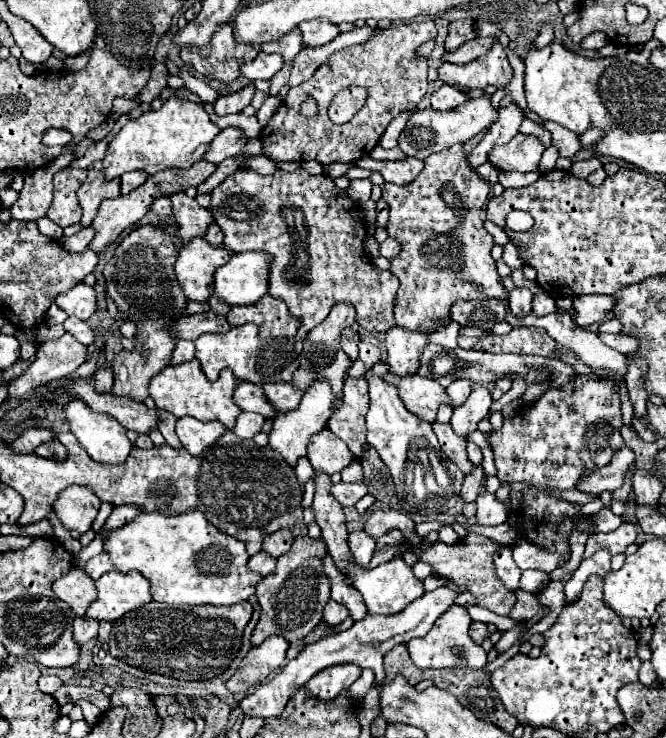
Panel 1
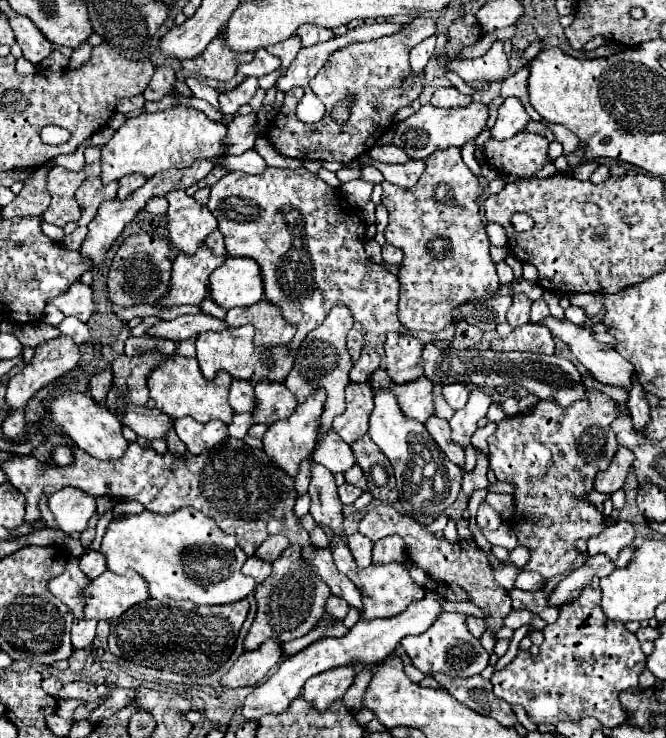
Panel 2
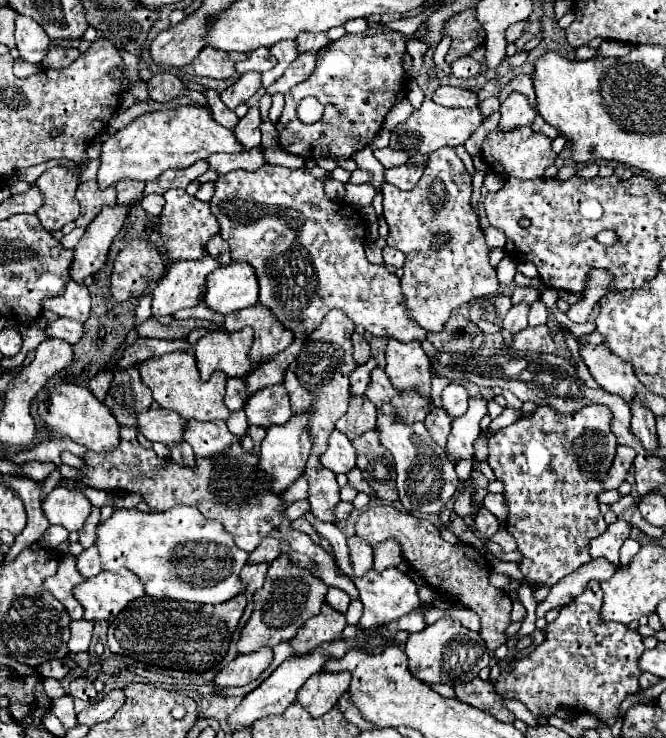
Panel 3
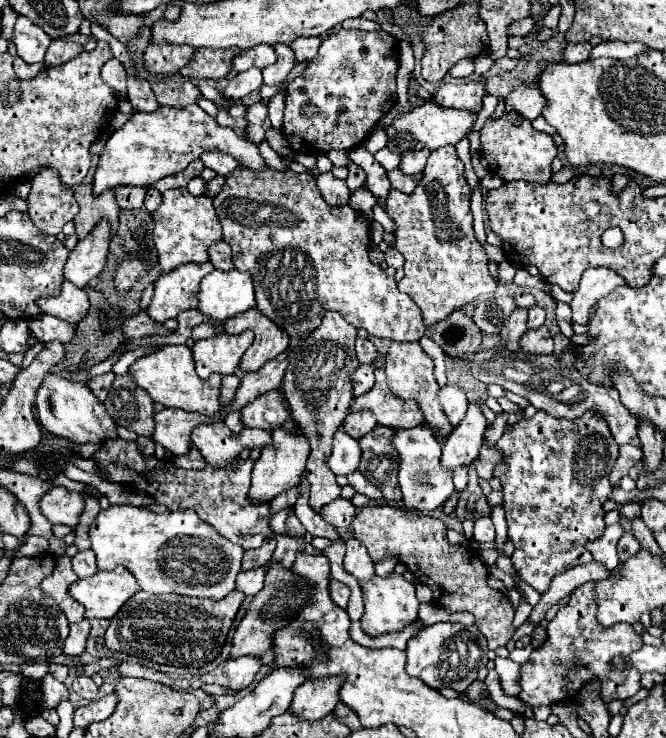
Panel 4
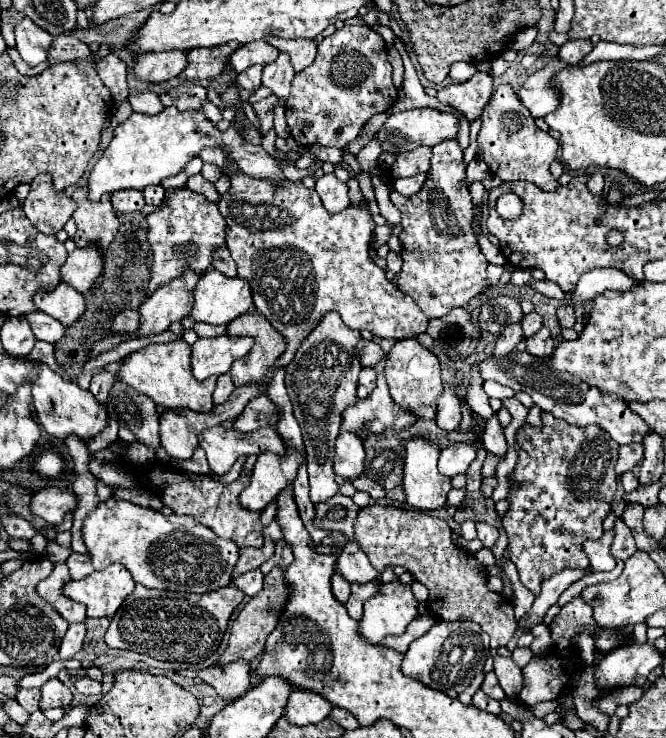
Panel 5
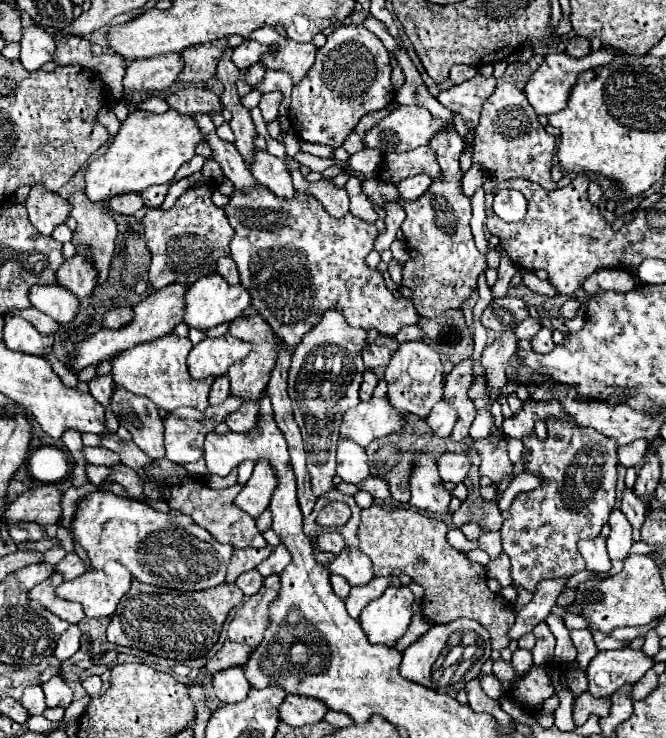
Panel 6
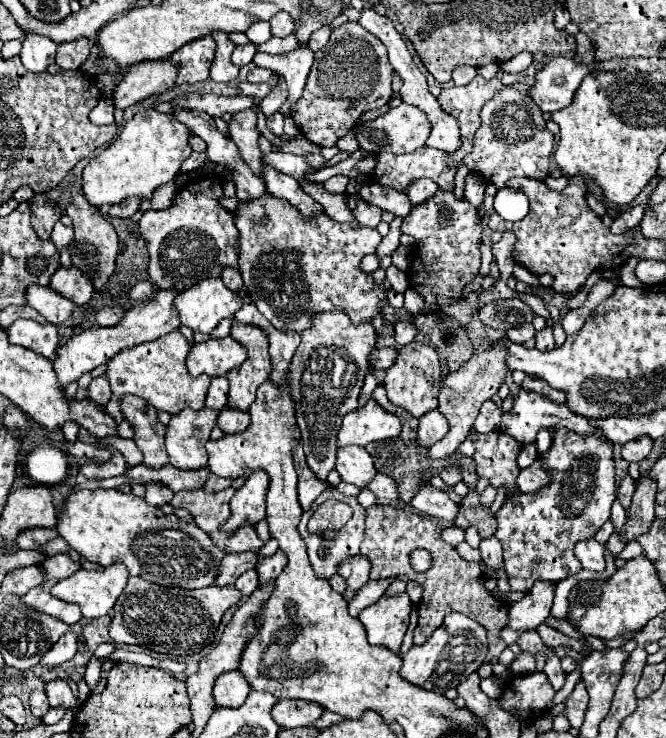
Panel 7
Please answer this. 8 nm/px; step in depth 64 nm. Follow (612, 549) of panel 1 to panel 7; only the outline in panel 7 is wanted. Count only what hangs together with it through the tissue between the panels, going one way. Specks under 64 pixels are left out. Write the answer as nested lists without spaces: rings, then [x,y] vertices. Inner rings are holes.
[[[594,538],[578,542],[574,548],[574,556],[580,560],[584,570],[604,570],[604,546],[598,544]]]

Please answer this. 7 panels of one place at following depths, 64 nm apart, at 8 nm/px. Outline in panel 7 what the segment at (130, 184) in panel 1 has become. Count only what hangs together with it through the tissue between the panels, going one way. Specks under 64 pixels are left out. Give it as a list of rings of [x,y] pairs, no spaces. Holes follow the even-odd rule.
[[[136,198],[124,200],[124,202],[120,202],[120,204],[110,206],[108,214],[110,214],[110,216],[116,216],[116,218],[130,218],[130,216],[134,216],[134,214],[138,212],[138,206],[140,206],[140,200],[136,200]]]

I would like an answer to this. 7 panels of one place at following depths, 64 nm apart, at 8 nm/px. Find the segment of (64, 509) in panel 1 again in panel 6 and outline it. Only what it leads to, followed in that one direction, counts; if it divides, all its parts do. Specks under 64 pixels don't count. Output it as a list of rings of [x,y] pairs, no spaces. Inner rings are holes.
[[[40,484],[28,492],[22,492],[8,504],[2,524],[6,528],[22,522],[36,522],[42,526],[56,524],[62,514],[60,498],[62,492],[54,484]]]

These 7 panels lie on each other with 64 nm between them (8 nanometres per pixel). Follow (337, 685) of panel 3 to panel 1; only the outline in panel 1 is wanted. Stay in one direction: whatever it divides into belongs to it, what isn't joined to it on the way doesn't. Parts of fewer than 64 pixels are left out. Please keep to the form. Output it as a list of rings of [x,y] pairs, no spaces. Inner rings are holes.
[[[340,664],[340,666],[330,666],[324,672],[312,676],[304,688],[312,692],[312,696],[318,696],[318,700],[330,702],[334,700],[340,692],[348,690],[350,684],[360,676],[360,666],[356,664]]]

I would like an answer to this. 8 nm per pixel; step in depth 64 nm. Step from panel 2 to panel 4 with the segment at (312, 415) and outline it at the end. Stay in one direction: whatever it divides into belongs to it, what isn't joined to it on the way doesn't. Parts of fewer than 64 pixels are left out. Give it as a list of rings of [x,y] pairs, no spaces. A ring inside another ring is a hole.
[[[274,428],[272,436],[274,436],[274,444],[268,446],[268,448],[264,448],[262,454],[260,454],[260,458],[254,464],[252,486],[250,486],[250,492],[248,492],[248,500],[252,504],[270,502],[280,492],[286,492],[286,490],[294,488],[296,482],[300,482],[300,476],[304,474],[306,458],[308,458],[308,452],[310,452],[310,444],[304,438],[304,434],[292,436],[290,432],[286,432],[282,428]]]

